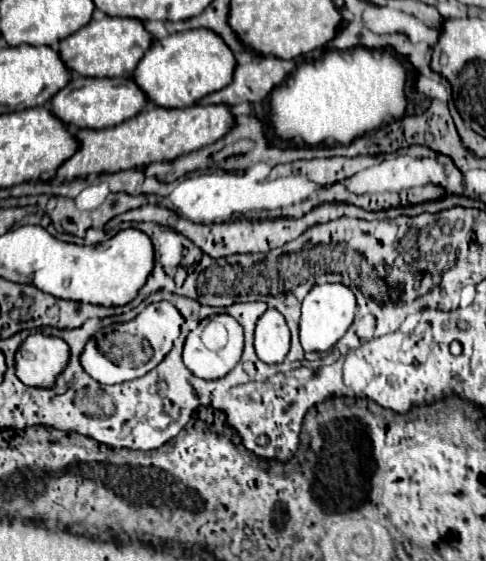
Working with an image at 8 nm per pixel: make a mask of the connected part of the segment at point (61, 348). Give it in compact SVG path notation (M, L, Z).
M32 334L16 352L16 376L32 388L54 388L56 378L70 362L70 348L64 340Z

